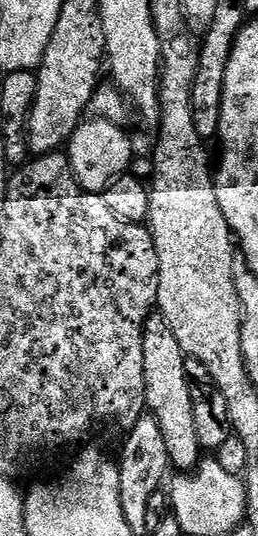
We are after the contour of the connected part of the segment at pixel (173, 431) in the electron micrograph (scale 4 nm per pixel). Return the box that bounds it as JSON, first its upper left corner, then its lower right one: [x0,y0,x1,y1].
[144,315,204,471]

